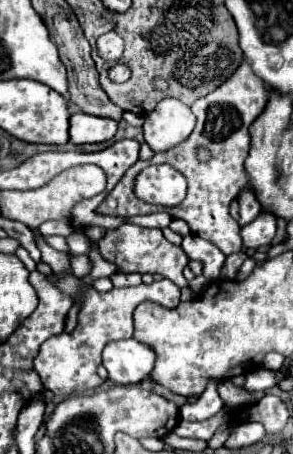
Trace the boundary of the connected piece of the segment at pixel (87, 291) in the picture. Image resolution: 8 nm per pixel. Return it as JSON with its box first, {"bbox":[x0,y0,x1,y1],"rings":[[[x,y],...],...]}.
{"bbox":[35,269,181,395],"rings":[[[71,269],[63,273],[53,273],[53,277],[55,277],[55,287],[61,293],[69,295],[75,303],[81,303],[77,327],[71,333],[59,333],[55,337],[49,337],[41,345],[39,355],[35,357],[35,371],[39,373],[43,387],[49,389],[53,395],[87,393],[103,384],[104,381],[97,374],[97,368],[102,362],[91,362],[91,359],[101,359],[101,351],[109,341],[133,337],[133,311],[139,303],[153,301],[153,303],[173,309],[181,301],[179,299],[181,291],[167,279],[153,281],[151,285],[141,283],[137,287],[111,289],[107,293],[99,293],[83,279],[77,279],[71,273]]]}

